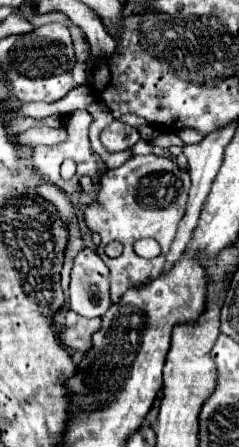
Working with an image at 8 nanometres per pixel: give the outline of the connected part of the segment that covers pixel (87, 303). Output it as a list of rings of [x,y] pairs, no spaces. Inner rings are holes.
[[[83,247],[73,257],[69,307],[83,317],[101,317],[111,305],[109,271],[99,255]]]

